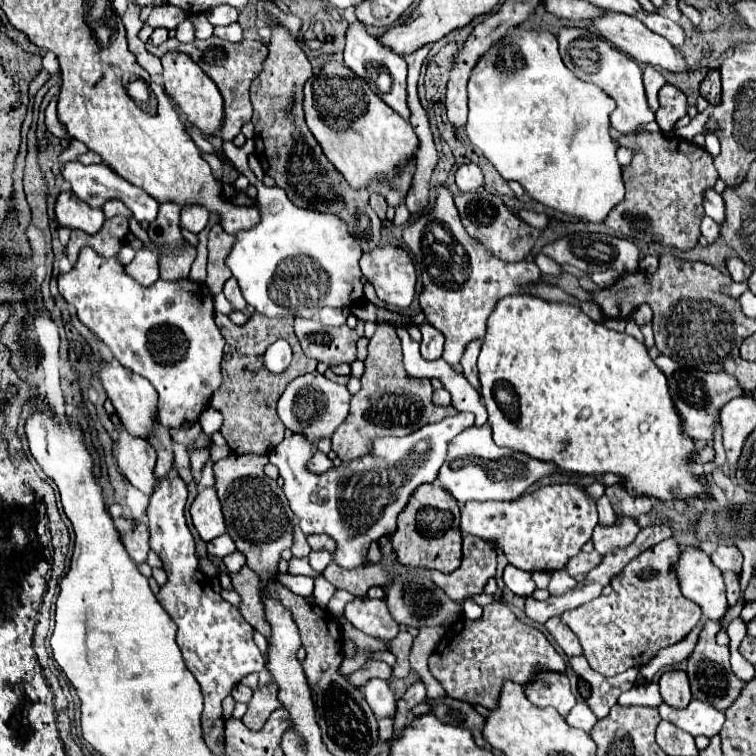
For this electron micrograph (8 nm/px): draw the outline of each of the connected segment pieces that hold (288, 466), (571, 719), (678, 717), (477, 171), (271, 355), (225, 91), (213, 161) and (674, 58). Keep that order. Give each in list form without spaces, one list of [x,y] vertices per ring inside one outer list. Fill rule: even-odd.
[[[456,413],[444,421],[424,425],[406,437],[380,437],[374,441],[372,453],[342,467],[334,467],[324,475],[308,471],[307,462],[313,456],[313,445],[302,437],[302,433],[284,437],[268,457],[270,463],[280,469],[284,495],[290,501],[290,509],[298,517],[304,535],[330,535],[338,543],[334,563],[354,569],[366,561],[364,551],[372,541],[396,531],[396,517],[406,507],[414,489],[422,483],[436,481],[438,469],[446,461],[448,443],[470,425],[474,425],[472,413]]]
[[[580,701],[580,703],[576,703],[574,709],[566,715],[566,721],[568,721],[570,727],[578,727],[578,729],[590,731],[590,729],[596,725],[598,717],[590,711],[590,707],[588,707],[584,701]]]
[[[692,699],[686,709],[674,709],[666,703],[658,707],[660,717],[674,723],[676,727],[688,731],[690,735],[706,735],[714,737],[720,733],[724,725],[724,713],[720,709],[712,709],[712,705],[706,705],[706,701]]]
[[[464,163],[456,171],[456,185],[460,187],[462,193],[466,191],[476,191],[480,185],[484,185],[484,175],[482,169],[476,163]]]
[[[278,339],[276,343],[272,343],[263,357],[264,366],[273,373],[282,373],[285,371],[292,361],[292,349],[288,345],[288,341]]]
[[[176,37],[168,39],[166,43],[162,43],[160,47],[154,47],[152,43],[146,44],[146,49],[161,58],[168,51],[180,51],[180,53],[188,53],[200,67],[204,73],[208,73],[212,77],[212,81],[216,83],[216,87],[220,89],[222,97],[224,97],[224,123],[220,127],[220,137],[224,141],[232,141],[244,123],[250,121],[252,117],[252,105],[250,105],[250,83],[254,81],[254,77],[258,77],[258,73],[262,71],[262,63],[266,59],[266,45],[262,45],[260,41],[242,41],[242,43],[228,43],[222,41],[218,37],[210,37],[206,41],[194,39],[190,43],[180,43]]]
[[[202,153],[202,157],[208,161],[208,165],[210,165],[214,177],[220,181],[220,179],[222,179],[222,161],[220,161],[214,153]]]
[[[604,11],[604,17],[594,19],[588,23],[590,29],[594,29],[598,35],[602,35],[606,41],[610,41],[616,49],[624,51],[626,55],[630,55],[634,61],[638,63],[646,63],[646,65],[660,65],[666,71],[672,73],[688,73],[690,67],[686,63],[686,59],[680,55],[680,51],[676,47],[670,45],[670,41],[666,41],[664,37],[652,33],[642,21],[638,21],[636,17],[630,15],[622,15],[622,13],[612,13],[612,11]]]

